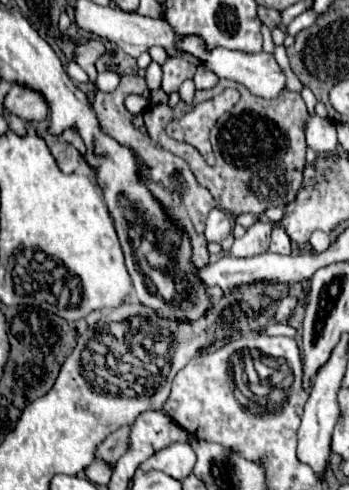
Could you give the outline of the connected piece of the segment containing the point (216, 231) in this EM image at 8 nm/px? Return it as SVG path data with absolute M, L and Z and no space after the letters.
M212 209L206 219L206 239L208 241L224 241L232 233L232 225L228 215L222 209Z

